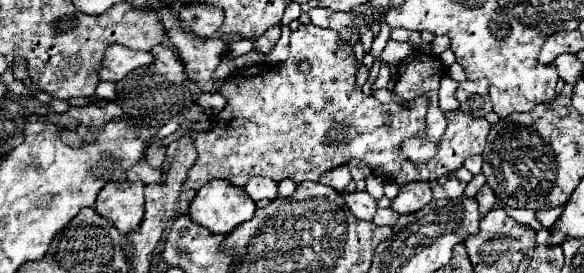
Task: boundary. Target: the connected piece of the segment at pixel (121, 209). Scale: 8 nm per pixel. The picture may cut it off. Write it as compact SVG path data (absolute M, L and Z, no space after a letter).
M107 183L95 203L95 211L111 221L127 239L143 221L143 185L141 183Z

